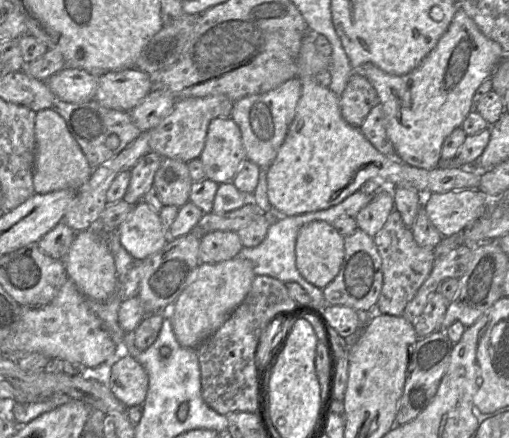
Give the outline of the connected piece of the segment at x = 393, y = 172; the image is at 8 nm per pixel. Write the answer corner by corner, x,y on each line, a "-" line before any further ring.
313,76
301,77
300,82
301,96
296,107
295,117
276,158
267,168
268,200
277,214
295,216
328,209
359,191
369,180
380,180
390,189
396,187
415,188
423,195
478,188
484,172
467,167
446,166
425,170
412,167
402,162
397,156
395,158
384,156
367,140
359,128
349,125
344,120
340,111
339,96
328,87
319,86

